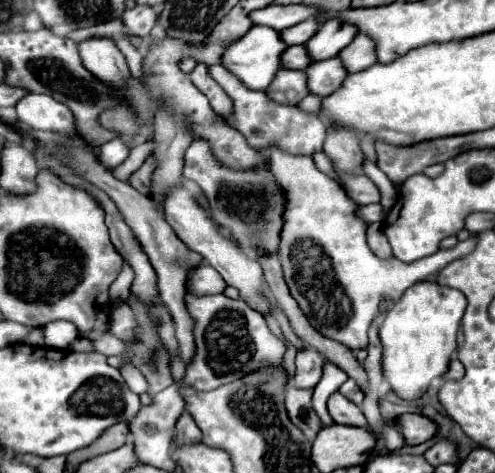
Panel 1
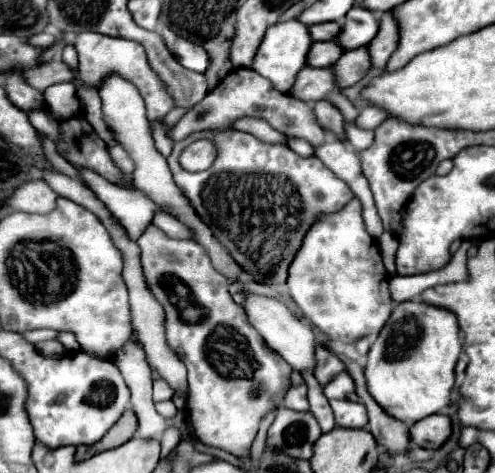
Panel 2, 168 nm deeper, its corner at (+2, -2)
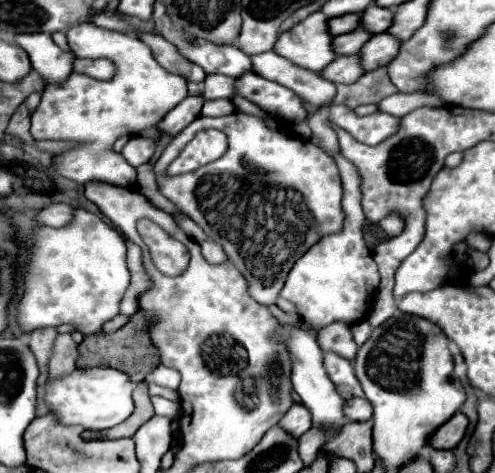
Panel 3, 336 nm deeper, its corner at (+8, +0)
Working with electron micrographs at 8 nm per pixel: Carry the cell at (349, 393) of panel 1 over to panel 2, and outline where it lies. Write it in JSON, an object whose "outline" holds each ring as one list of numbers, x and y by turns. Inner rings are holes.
{"outline":[[342,372,338,374,326,388,324,388,324,394,326,398,338,398,338,400,358,400,356,398,356,392,354,392,354,382,352,378,348,376,348,372],[334,394,334,396,332,396],[346,394,346,396,344,396]]}

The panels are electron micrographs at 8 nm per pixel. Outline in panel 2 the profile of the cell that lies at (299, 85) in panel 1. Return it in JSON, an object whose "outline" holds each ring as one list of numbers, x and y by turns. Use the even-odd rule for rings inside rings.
{"outline":[[306,66,298,72,296,82,288,94,294,96,296,100,302,100,302,102,318,102,334,88,336,86,334,86,330,68,308,68]]}

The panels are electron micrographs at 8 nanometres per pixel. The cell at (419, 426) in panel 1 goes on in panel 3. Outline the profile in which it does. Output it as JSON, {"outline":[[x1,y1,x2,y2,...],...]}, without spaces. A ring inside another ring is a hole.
{"outline":[[458,412,454,418,450,418,434,436,432,436,432,442,430,446,432,448,438,448,438,450,452,450,460,444,460,440,464,438,466,430,468,430,468,418]]}

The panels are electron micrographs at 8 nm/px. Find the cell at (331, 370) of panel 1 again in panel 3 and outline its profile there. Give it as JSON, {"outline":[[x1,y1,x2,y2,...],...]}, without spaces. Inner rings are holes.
{"outline":[[332,322,330,326,324,326,316,338,322,350,332,350,348,360,356,356,356,342,346,322]]}

